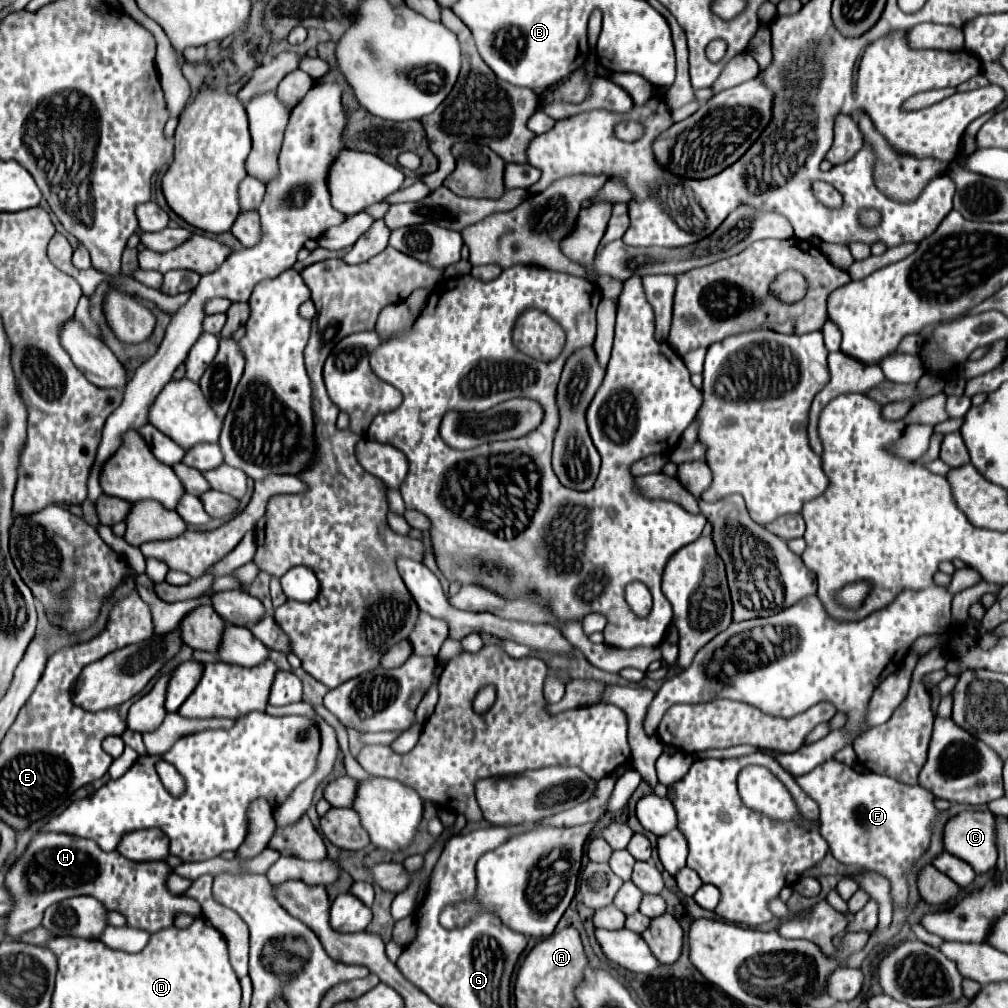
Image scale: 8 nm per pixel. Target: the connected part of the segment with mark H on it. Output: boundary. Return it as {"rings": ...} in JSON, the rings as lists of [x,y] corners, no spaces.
{"rings":[[[40,832],[30,842],[24,856],[6,874],[6,888],[16,898],[16,910],[12,910],[12,914],[8,914],[8,936],[34,930],[36,926],[40,926],[42,914],[50,904],[60,902],[64,898],[80,896],[80,894],[94,896],[108,910],[116,910],[116,912],[124,914],[128,920],[128,926],[148,930],[150,934],[174,926],[174,918],[178,914],[190,914],[194,918],[200,916],[200,904],[194,898],[176,896],[168,890],[166,880],[168,880],[170,872],[172,872],[172,868],[166,862],[134,862],[134,860],[120,856],[116,850],[104,852],[94,840],[88,840],[88,838],[80,838],[80,836],[64,834],[64,832]]]}

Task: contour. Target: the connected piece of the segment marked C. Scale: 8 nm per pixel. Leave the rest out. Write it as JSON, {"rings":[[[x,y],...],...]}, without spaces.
{"rings":[[[962,812],[944,828],[944,846],[950,854],[968,862],[976,874],[996,866],[996,816],[992,812]]]}

